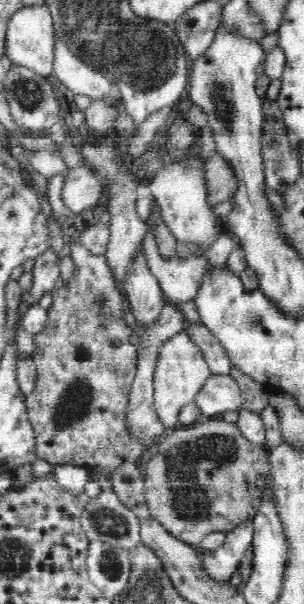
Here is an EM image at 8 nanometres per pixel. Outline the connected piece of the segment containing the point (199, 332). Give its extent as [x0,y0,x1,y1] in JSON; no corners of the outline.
[184,322,232,374]

